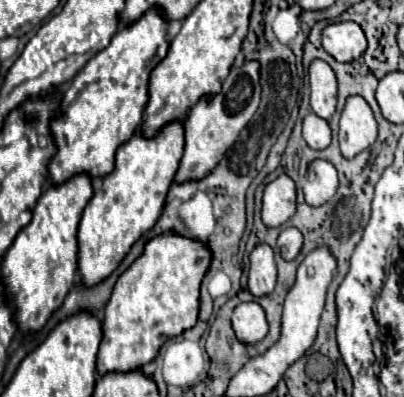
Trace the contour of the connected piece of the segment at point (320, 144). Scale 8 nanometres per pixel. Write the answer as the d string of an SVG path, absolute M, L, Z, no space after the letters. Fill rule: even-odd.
M310 112L304 118L302 136L304 136L306 144L312 150L324 150L324 148L328 148L328 144L330 144L330 128L328 128L328 122Z

